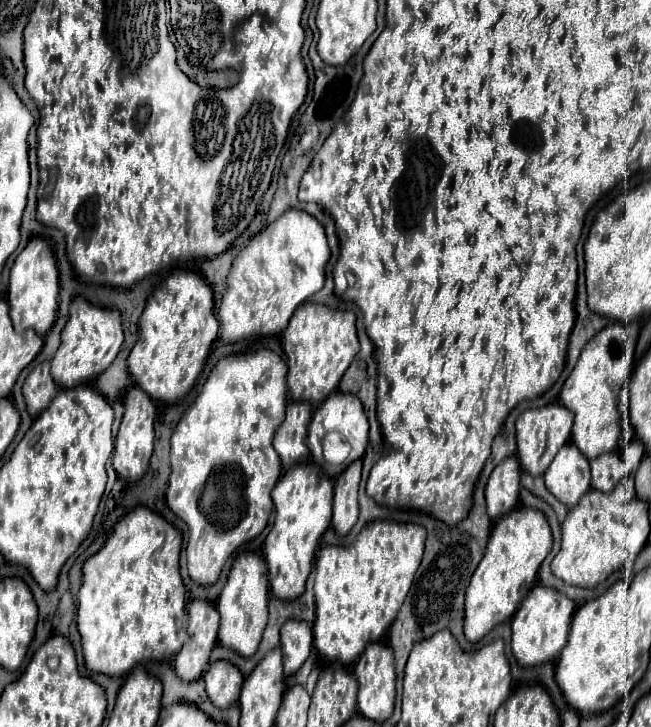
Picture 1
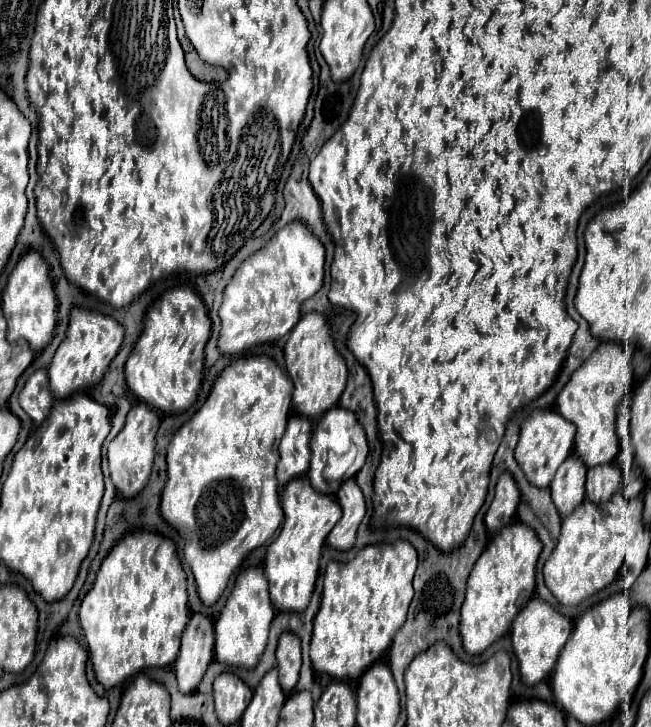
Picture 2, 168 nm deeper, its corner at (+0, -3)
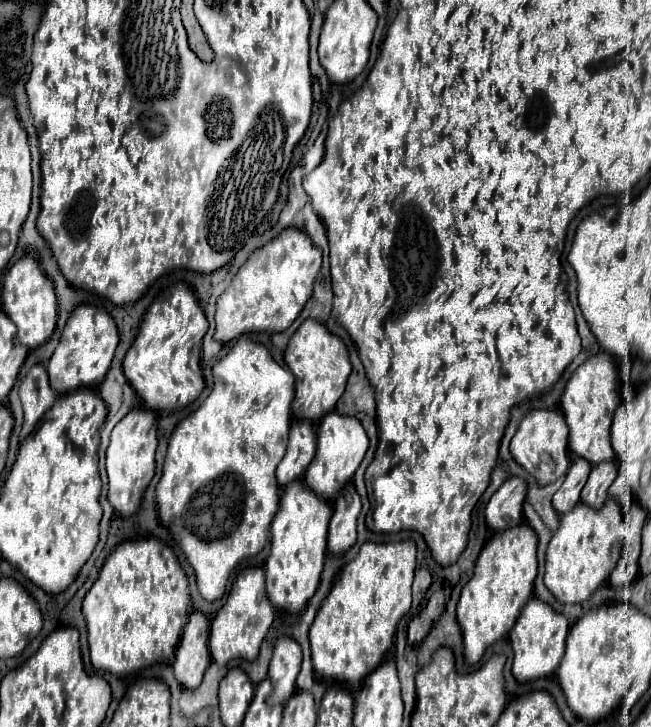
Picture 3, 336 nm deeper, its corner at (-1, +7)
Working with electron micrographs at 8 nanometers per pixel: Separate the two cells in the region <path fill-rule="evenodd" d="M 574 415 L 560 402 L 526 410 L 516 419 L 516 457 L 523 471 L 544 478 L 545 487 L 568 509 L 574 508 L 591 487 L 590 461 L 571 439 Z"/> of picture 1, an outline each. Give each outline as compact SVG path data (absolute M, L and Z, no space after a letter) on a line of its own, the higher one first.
M560 402L549 403L545 407L526 410L516 419L516 457L523 471L531 475L543 475L554 460L563 444L571 439L574 415Z
M572 441L557 451L541 475L545 487L568 509L574 508L591 487L590 461Z

